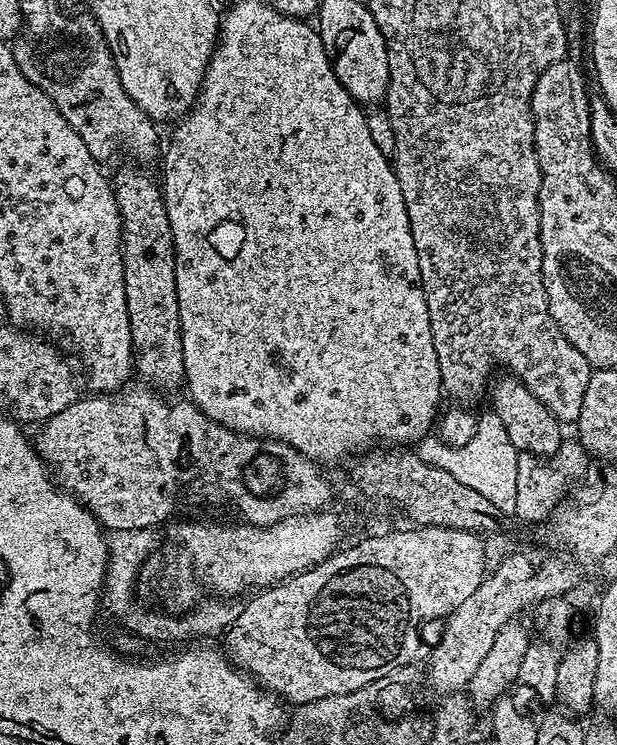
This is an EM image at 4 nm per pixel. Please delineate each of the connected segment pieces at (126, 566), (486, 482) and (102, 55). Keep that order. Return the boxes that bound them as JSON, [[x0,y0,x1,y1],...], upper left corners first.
[[102,528,239,642],[418,410,519,517],[11,6,162,166]]

